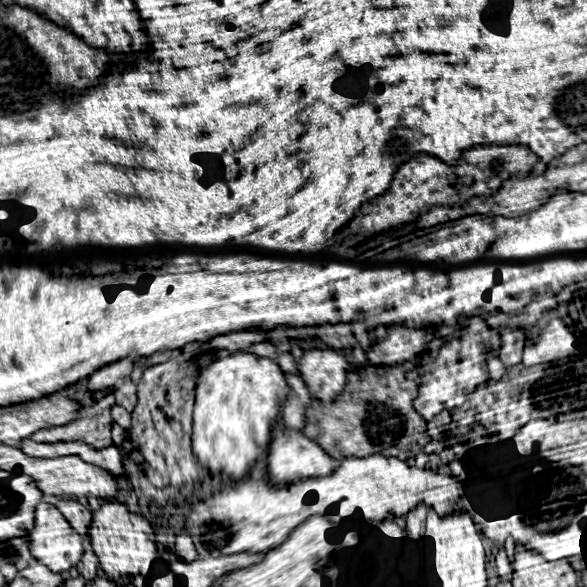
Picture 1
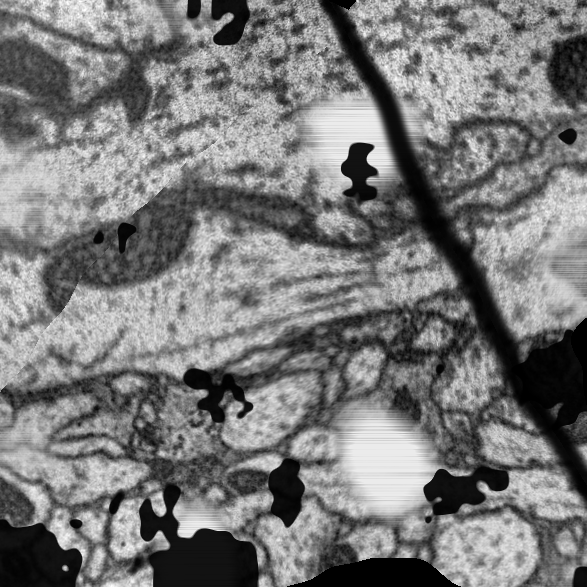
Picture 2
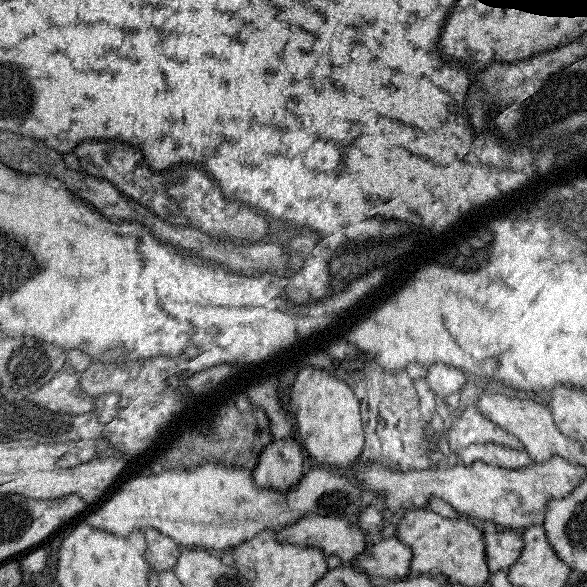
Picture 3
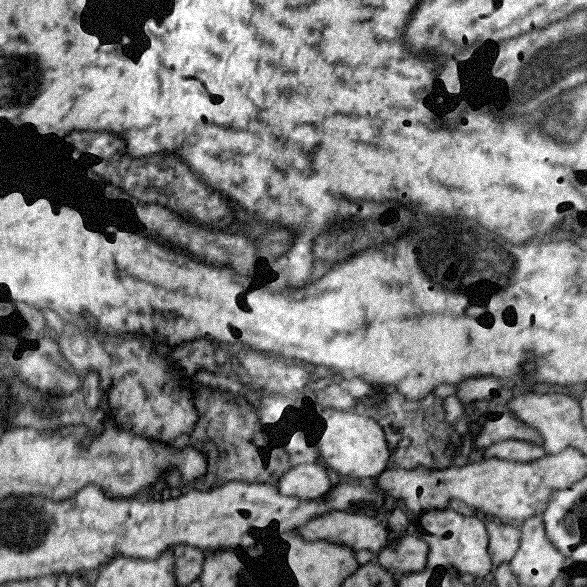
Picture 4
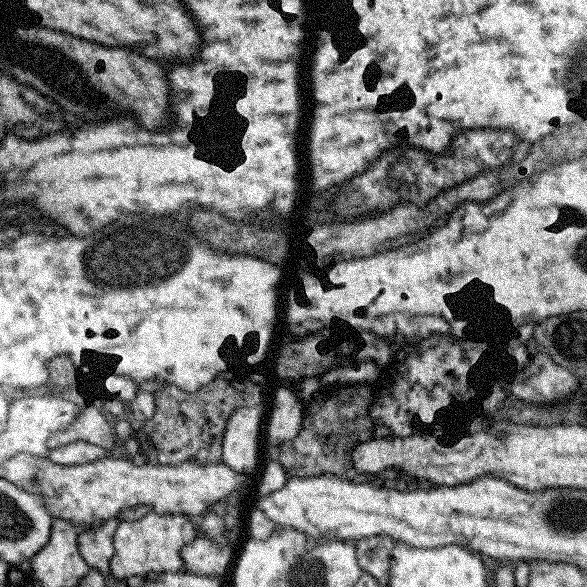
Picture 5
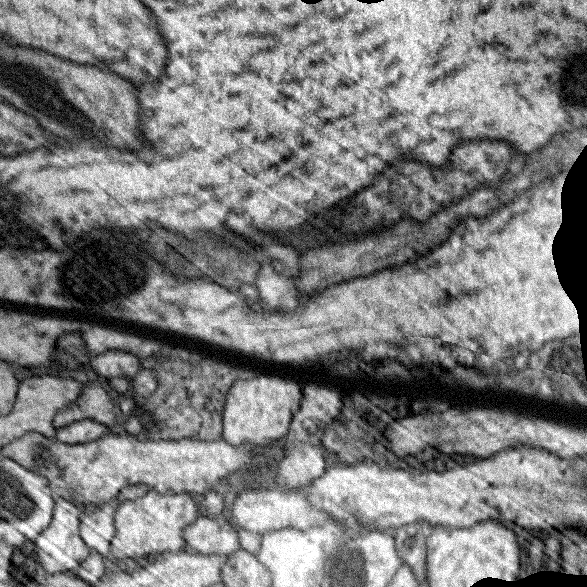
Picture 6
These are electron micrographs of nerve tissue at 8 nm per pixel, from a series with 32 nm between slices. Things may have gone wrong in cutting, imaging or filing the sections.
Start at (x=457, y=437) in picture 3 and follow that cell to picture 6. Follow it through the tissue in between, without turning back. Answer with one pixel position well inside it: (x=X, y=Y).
(x=94, y=403)

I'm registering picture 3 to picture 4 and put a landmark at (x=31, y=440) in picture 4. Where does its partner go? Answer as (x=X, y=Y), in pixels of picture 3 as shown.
(x=33, y=447)

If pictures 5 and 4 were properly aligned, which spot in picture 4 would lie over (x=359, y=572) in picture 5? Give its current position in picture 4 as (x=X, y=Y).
(x=201, y=582)

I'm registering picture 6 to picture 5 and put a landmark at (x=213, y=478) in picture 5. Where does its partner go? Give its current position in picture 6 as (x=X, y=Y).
(x=214, y=455)

